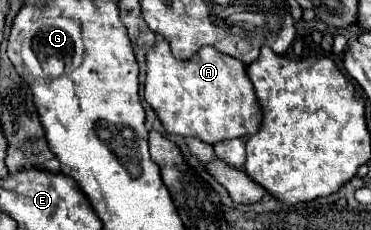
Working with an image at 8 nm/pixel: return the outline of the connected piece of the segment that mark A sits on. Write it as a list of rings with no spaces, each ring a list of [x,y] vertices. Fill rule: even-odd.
[[[158,41],[148,51],[148,71],[144,83],[144,99],[160,117],[168,133],[182,137],[198,137],[204,143],[218,143],[234,137],[248,137],[258,131],[262,113],[254,95],[254,87],[246,77],[246,65],[238,59],[202,47],[190,59],[176,59],[168,41]]]

